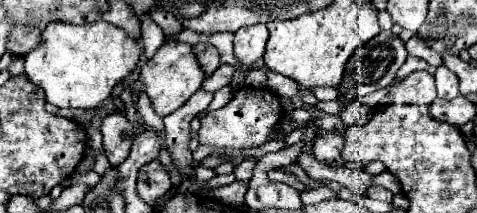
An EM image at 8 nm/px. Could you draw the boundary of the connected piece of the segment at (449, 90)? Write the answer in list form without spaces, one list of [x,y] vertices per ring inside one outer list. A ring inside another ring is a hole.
[[[438,66],[436,72],[434,72],[434,78],[436,78],[436,90],[438,90],[438,98],[444,98],[444,100],[452,100],[456,98],[460,92],[458,92],[458,80],[456,80],[456,74],[452,70],[448,70],[446,66]]]

